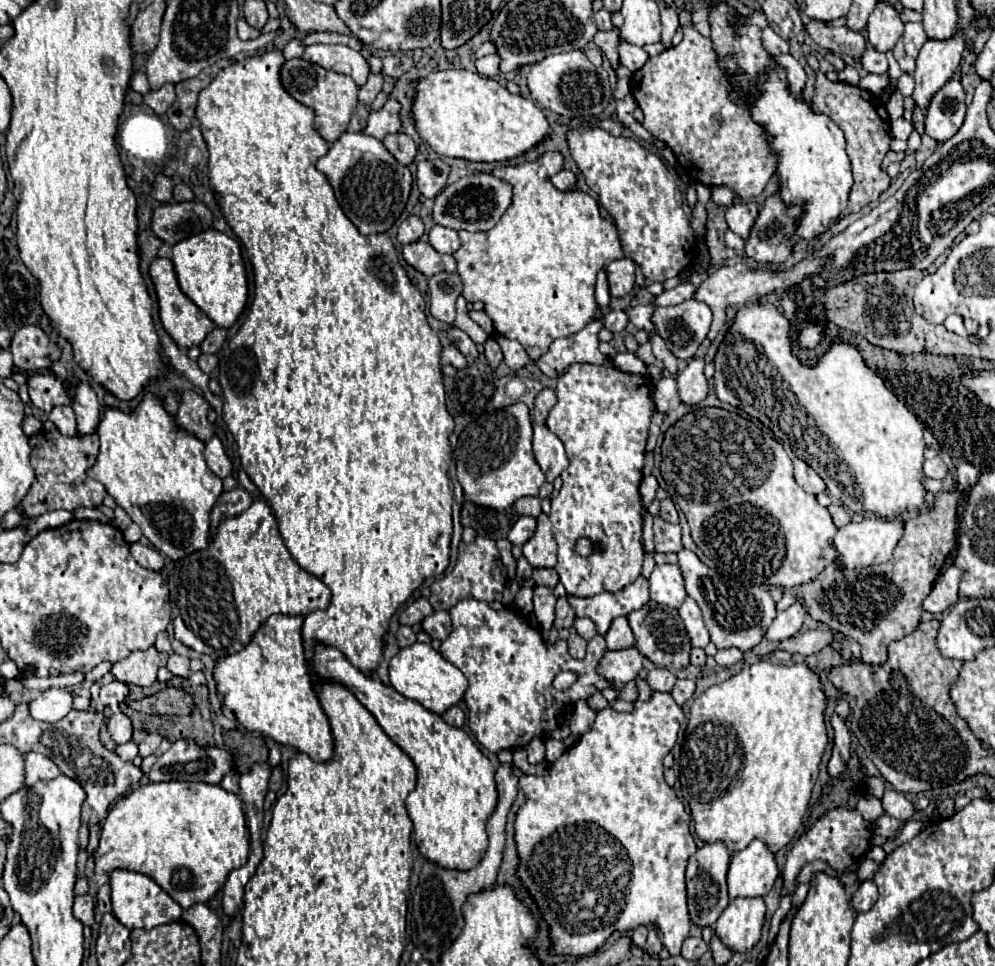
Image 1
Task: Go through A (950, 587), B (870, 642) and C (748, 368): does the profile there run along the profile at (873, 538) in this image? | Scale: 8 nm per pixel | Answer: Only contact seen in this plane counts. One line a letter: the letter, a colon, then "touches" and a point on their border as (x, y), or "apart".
A: apart
B: touches (874, 564)
C: touches (884, 518)

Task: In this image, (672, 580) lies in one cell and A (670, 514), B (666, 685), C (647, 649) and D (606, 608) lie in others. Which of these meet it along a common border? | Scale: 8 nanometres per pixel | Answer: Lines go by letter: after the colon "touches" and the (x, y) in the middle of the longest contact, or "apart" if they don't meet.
A: apart
B: apart
C: touches (662, 604)
D: touches (648, 588)

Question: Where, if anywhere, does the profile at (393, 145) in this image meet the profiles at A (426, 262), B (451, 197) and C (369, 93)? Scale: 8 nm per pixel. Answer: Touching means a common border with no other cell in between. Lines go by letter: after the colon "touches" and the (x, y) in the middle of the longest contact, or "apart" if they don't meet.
A: apart
B: apart
C: apart

